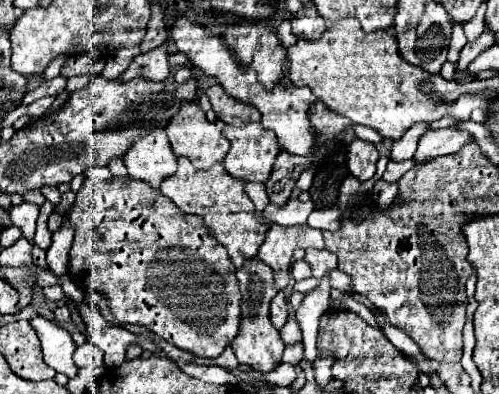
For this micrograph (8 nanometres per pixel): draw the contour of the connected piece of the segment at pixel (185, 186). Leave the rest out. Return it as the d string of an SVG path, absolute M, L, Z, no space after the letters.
M179 158L179 170L163 180L161 192L173 200L181 212L203 216L209 234L227 248L235 268L241 268L245 260L253 258L265 240L269 226L255 220L255 206L245 192L245 182L229 176L221 162L213 164L207 172L197 172L187 158Z

